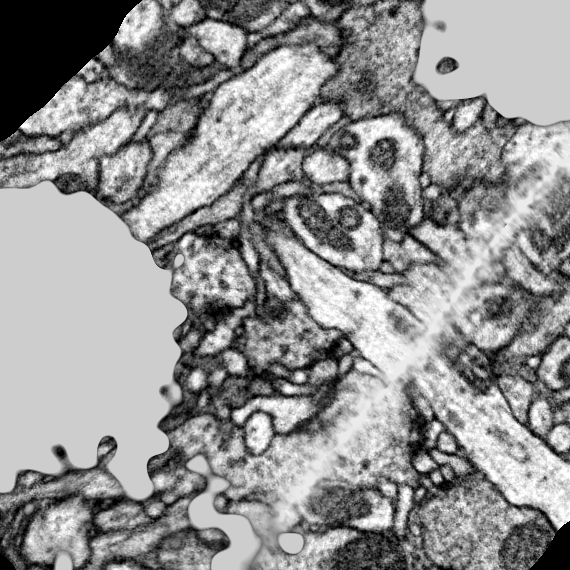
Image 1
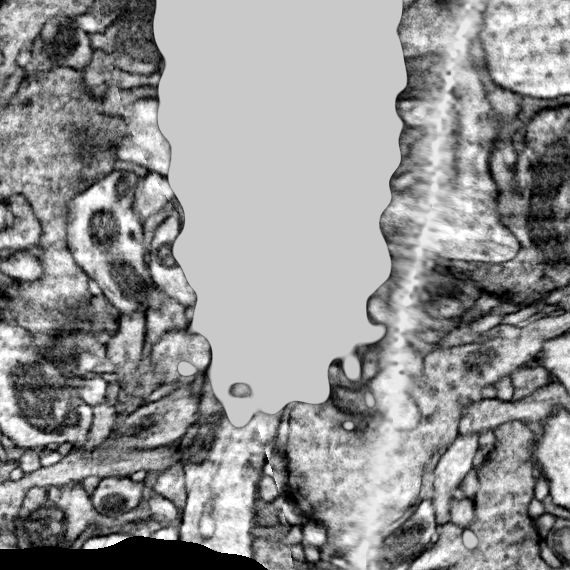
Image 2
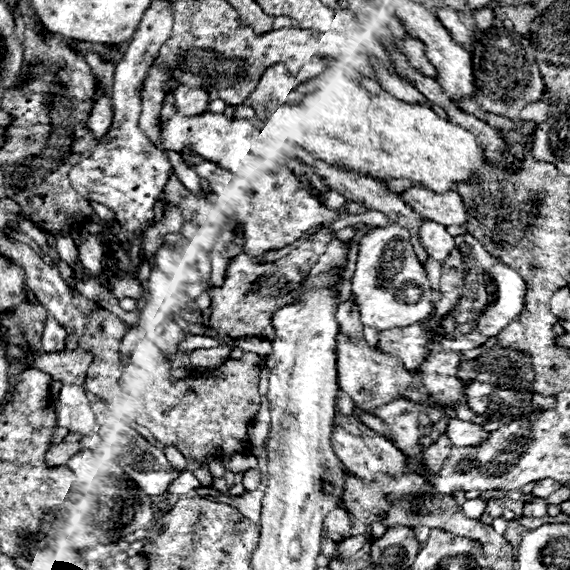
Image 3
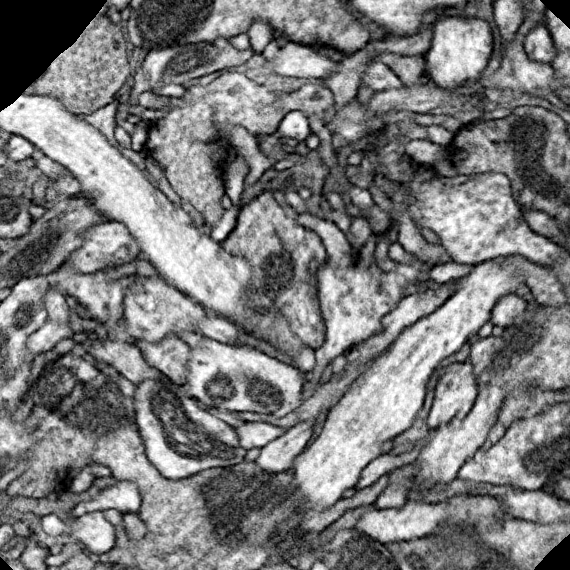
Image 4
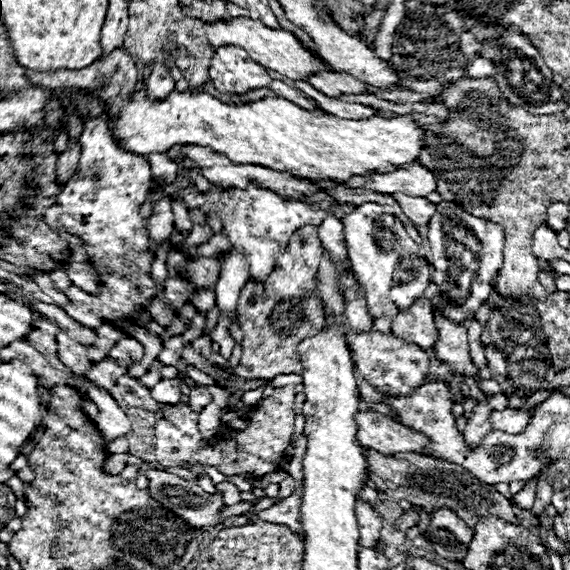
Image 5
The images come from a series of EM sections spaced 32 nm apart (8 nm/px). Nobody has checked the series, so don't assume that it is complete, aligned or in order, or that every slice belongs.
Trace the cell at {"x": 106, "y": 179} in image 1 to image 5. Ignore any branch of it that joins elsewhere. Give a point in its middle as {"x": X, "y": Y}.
{"x": 233, "y": 69}

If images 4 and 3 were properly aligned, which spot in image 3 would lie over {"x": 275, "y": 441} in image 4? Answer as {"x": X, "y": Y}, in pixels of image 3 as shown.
{"x": 433, "y": 220}

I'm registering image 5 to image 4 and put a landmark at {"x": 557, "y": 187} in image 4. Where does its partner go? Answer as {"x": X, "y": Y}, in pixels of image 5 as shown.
{"x": 26, "y": 175}

